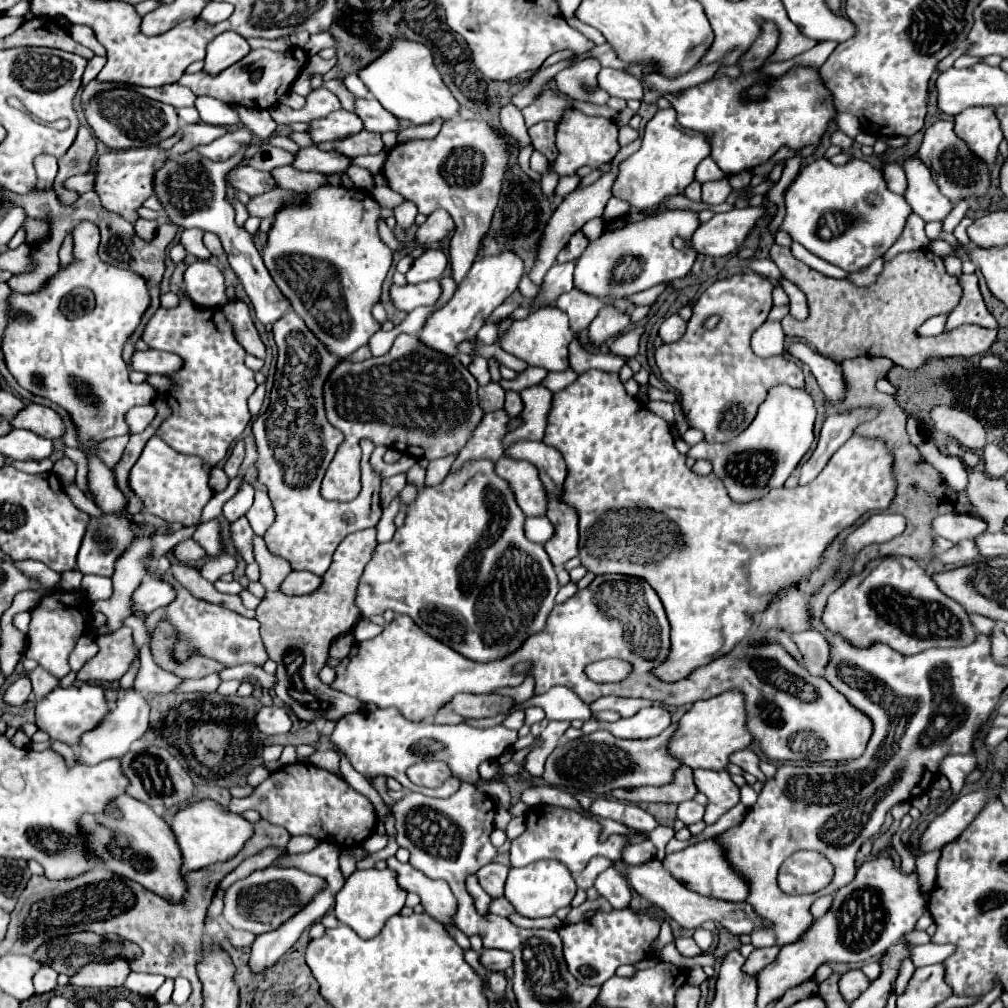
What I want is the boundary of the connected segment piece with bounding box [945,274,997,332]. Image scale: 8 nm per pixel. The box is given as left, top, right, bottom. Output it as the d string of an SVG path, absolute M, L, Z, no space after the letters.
M969 274L969 276L961 276L961 286L963 286L963 298L959 302L959 306L949 314L947 324L945 324L945 332L951 332L963 324L977 324L983 328L997 328L997 320L993 318L993 314L987 310L983 296L979 292L979 284L977 284L977 276Z

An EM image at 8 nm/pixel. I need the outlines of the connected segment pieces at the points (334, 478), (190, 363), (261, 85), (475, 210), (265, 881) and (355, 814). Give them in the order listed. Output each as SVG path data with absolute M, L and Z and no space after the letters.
M399 334L385 356L369 358L363 362L341 362L337 370L331 370L325 382L325 412L333 426L337 426L345 434L345 442L341 444L339 452L335 454L333 462L327 468L327 474L321 484L321 494L327 500L347 502L353 500L361 490L359 480L359 460L361 460L361 438L369 438L375 446L385 446L391 450L407 452L415 458L445 458L457 454L469 434L477 428L483 418L483 410L477 402L477 380L469 374L469 370L459 362L455 356L445 356L435 350L429 350L415 336Z
M181 298L181 304L177 308L159 308L155 312L155 316L151 318L151 322L145 328L143 340L155 350L167 350L185 360L185 366L181 370L177 370L175 374L171 374L175 388L169 392L171 394L169 400L177 402L177 406L173 406L173 414L161 424L161 428L157 430L157 436L163 438L173 450L177 450L181 454L201 456L203 462L209 466L219 464L227 456L231 444L247 428L247 424L251 420L251 414L247 410L247 398L257 388L257 382L253 378L255 372L245 366L245 362L243 362L245 350L241 350L241 344L235 340L231 324L225 320L225 316L219 308L201 310L189 298Z
M293 48L289 52L273 52L273 50L251 50L243 60L229 66L217 76L209 76L207 72L199 74L183 74L179 80L183 86L191 88L197 96L211 96L227 104L267 110L279 102L279 96L291 90L291 84L299 76L301 68L307 62L307 52L301 48Z
M481 120L445 122L437 138L397 144L387 156L385 176L395 192L413 200L425 216L439 208L451 214L455 222L455 236L451 238L449 252L451 274L457 282L465 278L475 262L481 238L491 226L491 218L501 196L501 182L509 168L517 164L517 156L519 142L505 130Z
M269 866L265 870L257 870L249 874L243 880L237 880L227 888L223 916L233 928L247 930L259 936L279 928L283 922L293 918L299 906L305 908L305 904L313 900L313 894L317 894L317 890L323 890L323 888L325 888L325 882L321 882L321 878L307 874L299 868Z
M295 762L279 768L263 784L259 784L253 794L233 798L229 810L237 814L257 810L267 822L283 826L291 836L309 834L319 842L333 842L341 848L359 846L373 834L377 822L373 804L363 794L355 792L335 774L309 762Z

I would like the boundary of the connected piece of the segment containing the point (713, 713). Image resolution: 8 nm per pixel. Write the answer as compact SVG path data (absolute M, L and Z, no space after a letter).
M727 690L709 700L695 702L691 710L681 718L677 734L671 738L669 750L677 756L685 766L709 768L709 770L725 770L729 764L729 756L737 750L745 750L753 742L745 726L745 698L739 690Z

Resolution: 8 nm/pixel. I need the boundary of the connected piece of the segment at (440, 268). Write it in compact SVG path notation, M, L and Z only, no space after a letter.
M429 248L423 256L419 256L413 262L411 270L405 276L407 276L407 282L417 284L417 282L441 278L443 272L445 272L445 268L447 268L447 256L441 250Z

